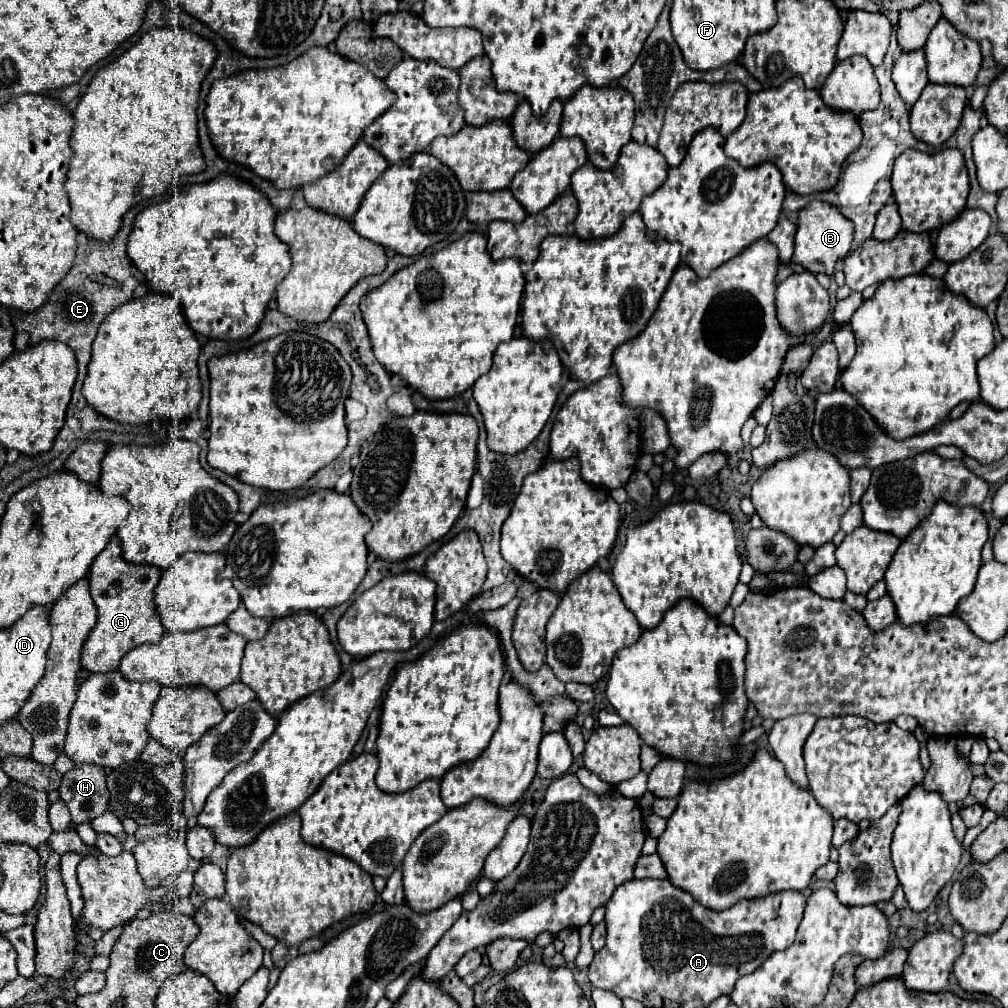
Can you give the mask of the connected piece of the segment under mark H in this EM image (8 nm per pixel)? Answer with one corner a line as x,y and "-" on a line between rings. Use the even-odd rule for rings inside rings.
76,765
62,777
58,791
72,813
72,823
92,821
108,807
106,773
100,765

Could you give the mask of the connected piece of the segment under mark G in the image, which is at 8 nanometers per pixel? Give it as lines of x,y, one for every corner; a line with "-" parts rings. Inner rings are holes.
114,535
106,549
94,559
90,567
90,595
98,607
98,623
90,631
84,649
82,665
88,671
114,671
120,659
134,647
150,641
160,641
164,627
154,603
154,587
162,571
148,565
132,565
122,557
122,545
-
138,573
144,573
142,577

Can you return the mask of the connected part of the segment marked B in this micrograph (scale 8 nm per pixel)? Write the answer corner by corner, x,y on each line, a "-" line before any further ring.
810,201
798,215
798,229
794,237
794,255
792,261
806,267
812,273
828,273
832,275
836,261
842,259
852,249
852,221
848,221
834,205
826,201

